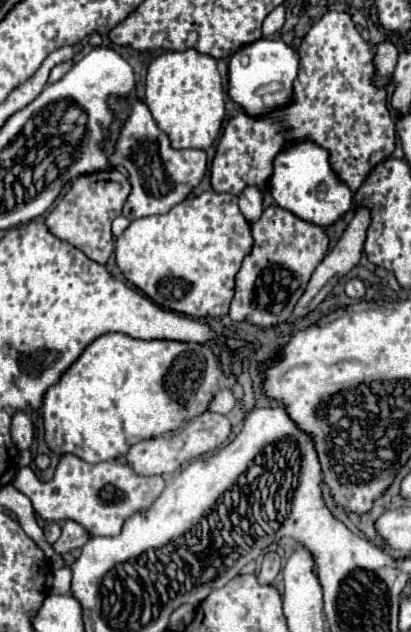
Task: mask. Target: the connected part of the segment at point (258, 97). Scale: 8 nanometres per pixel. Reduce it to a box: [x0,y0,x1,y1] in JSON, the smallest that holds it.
[227,38,299,118]

